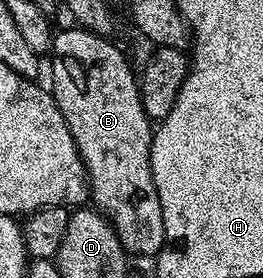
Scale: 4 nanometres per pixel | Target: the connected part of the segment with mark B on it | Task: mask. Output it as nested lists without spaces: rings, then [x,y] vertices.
[[[70,28],[71,30],[63,30],[54,35],[51,39],[51,48],[49,51],[49,59],[51,58],[51,83],[49,89],[51,95],[55,99],[57,108],[61,112],[61,116],[67,122],[69,132],[75,141],[77,152],[81,156],[83,166],[87,169],[87,180],[89,183],[89,198],[93,203],[94,209],[98,210],[111,227],[117,232],[117,236],[123,241],[123,246],[128,252],[128,255],[135,256],[140,254],[141,257],[150,259],[152,256],[158,255],[159,249],[162,248],[165,242],[165,220],[161,216],[161,200],[157,196],[157,188],[153,184],[153,172],[151,171],[151,135],[153,133],[152,119],[148,118],[143,101],[139,95],[141,89],[140,79],[131,71],[131,66],[127,63],[127,58],[114,46],[114,41],[111,38],[103,38],[99,34],[95,34],[92,30],[82,28]]]

